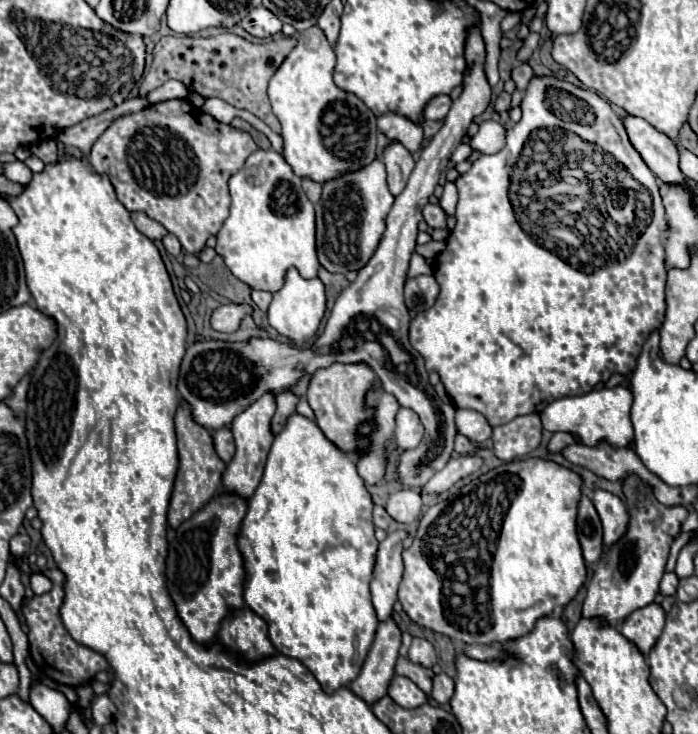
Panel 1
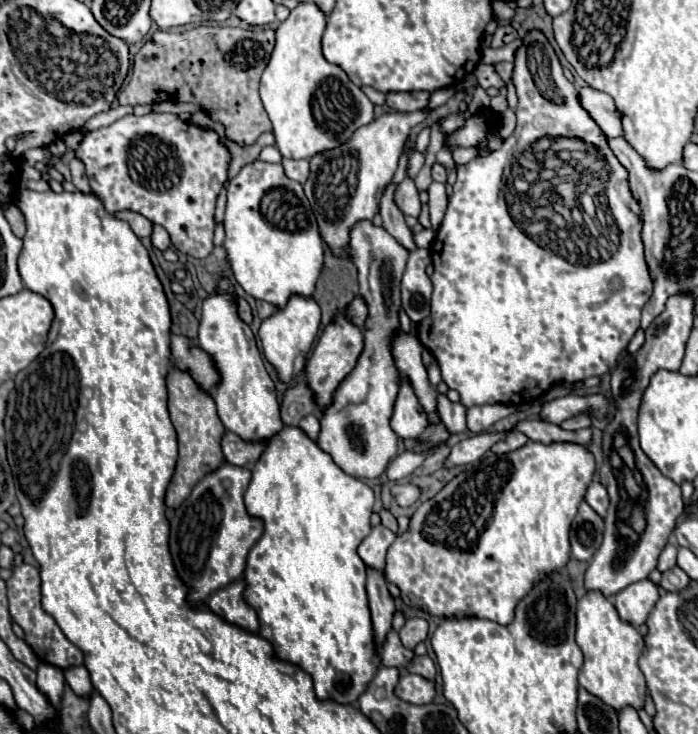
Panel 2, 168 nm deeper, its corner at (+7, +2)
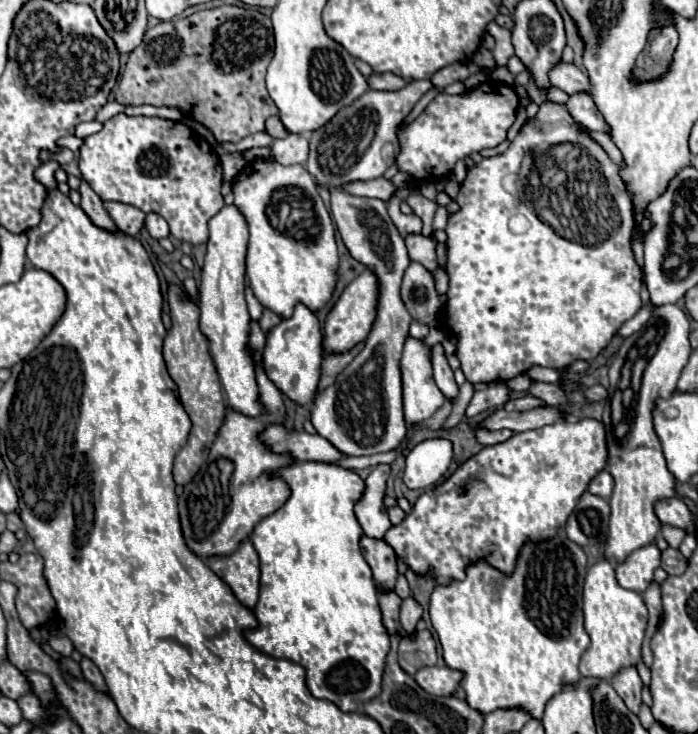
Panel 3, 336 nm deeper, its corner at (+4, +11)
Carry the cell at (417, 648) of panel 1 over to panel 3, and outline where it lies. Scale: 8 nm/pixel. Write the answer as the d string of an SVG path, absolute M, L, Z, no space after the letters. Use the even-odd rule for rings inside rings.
M404 598L400 606L400 626L406 634L412 634L416 630L418 620L422 618L422 606L414 598Z

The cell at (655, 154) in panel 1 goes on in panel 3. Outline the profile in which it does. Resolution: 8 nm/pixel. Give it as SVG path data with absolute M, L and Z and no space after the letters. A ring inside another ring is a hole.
M560 60L548 74L550 84L568 92L568 94L576 94L576 92L590 92L590 80L586 74L582 74L574 64Z

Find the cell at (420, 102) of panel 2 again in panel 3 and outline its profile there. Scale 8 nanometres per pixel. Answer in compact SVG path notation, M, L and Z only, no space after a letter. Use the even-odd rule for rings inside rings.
M372 72L372 74L368 76L368 84L370 84L370 88L374 88L374 90L398 90L398 88L402 88L402 86L406 84L406 80L402 80L400 76L394 76L394 74L390 74L390 72L386 72L386 74Z

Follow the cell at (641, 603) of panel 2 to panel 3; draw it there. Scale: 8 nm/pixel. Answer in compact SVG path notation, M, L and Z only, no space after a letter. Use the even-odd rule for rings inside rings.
M656 544L638 548L622 564L616 566L616 578L620 586L636 592L644 592L654 578L654 570L660 566L660 550Z

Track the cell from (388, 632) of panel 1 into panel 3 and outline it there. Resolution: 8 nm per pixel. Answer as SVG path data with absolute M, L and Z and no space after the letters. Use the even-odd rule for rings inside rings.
M368 536L360 538L360 548L372 568L378 590L392 590L396 582L396 552L384 542Z

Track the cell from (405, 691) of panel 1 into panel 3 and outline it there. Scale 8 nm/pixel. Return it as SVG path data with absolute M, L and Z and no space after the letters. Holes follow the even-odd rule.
M432 666L432 668L422 668L416 672L416 682L420 688L430 692L432 696L452 696L464 678L460 670L452 670L448 666Z

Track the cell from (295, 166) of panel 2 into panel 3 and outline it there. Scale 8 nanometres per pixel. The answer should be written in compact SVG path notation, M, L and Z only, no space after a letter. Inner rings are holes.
M288 134L286 138L274 140L274 160L288 166L288 164L304 164L308 158L308 138Z

